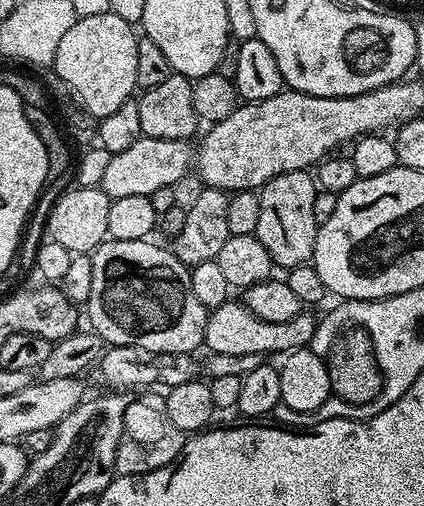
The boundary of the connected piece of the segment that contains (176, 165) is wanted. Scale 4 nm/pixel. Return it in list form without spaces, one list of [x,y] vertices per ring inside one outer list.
[[[142,135],[127,151],[113,154],[111,163],[107,163],[107,171],[99,188],[107,196],[122,197],[123,195],[143,195],[149,197],[159,187],[176,186],[177,181],[185,177],[185,172],[192,170],[195,165],[195,149],[189,141],[179,139],[151,139]]]

